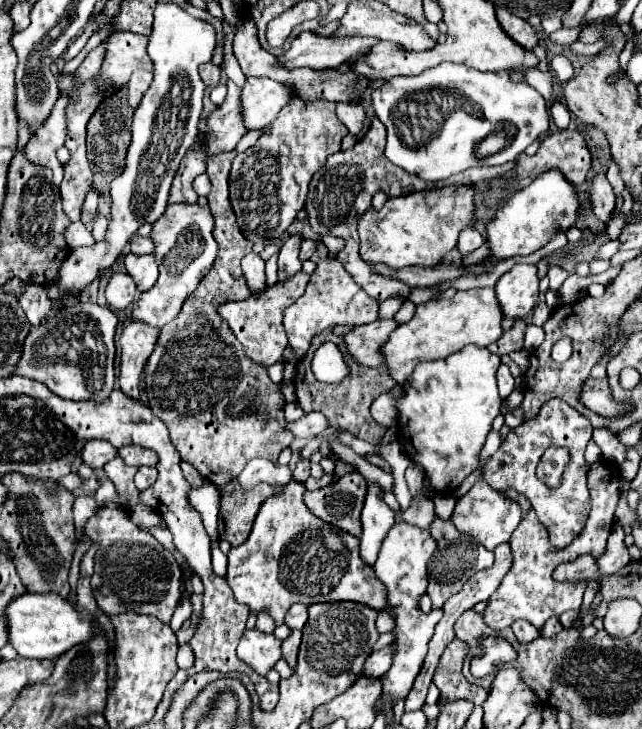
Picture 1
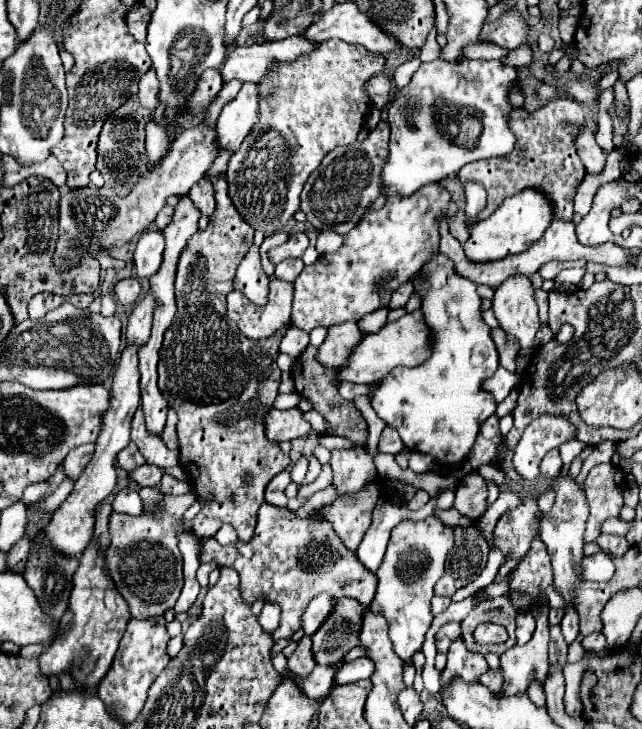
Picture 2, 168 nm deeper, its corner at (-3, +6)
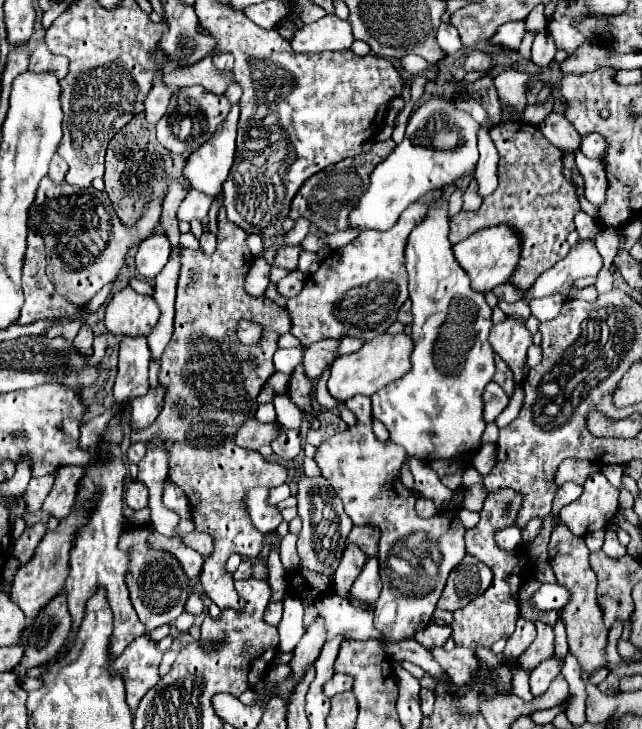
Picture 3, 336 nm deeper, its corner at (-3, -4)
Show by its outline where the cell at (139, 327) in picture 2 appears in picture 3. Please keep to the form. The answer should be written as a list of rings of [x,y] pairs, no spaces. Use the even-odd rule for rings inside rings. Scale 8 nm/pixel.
[[[124,337],[120,343],[118,377],[114,385],[114,399],[118,405],[126,405],[136,397],[144,397],[148,385],[150,349],[146,339]]]

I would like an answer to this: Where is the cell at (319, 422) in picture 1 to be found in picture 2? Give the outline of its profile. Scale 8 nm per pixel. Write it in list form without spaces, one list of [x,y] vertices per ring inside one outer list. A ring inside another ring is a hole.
[[[270,409],[270,413],[264,419],[266,423],[266,437],[270,441],[284,441],[284,439],[296,439],[306,437],[312,425],[304,419],[304,413],[300,409]]]

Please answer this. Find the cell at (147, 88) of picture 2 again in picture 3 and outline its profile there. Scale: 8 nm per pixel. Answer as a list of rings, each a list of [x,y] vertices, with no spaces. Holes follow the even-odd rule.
[[[156,83],[150,89],[150,93],[146,95],[146,103],[144,103],[146,105],[144,113],[146,113],[148,123],[156,125],[164,117],[166,109],[168,109],[168,103],[170,103],[170,97],[172,97],[172,89],[166,87],[164,83]]]

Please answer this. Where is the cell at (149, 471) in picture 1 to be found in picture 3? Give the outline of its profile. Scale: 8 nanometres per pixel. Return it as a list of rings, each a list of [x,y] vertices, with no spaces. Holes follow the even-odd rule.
[[[130,481],[126,487],[126,505],[132,511],[148,507],[148,489],[140,481]]]

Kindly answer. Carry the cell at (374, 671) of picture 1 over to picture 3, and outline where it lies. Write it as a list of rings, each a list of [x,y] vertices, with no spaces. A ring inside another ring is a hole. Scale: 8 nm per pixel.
[[[334,673],[332,679],[324,685],[324,695],[326,697],[334,697],[334,695],[350,691],[350,689],[352,689],[352,677],[350,675],[342,675],[342,673]]]

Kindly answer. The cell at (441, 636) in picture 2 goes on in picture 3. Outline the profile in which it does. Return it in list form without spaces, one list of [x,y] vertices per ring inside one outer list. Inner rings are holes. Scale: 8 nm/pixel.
[[[434,621],[428,623],[428,627],[424,627],[424,631],[420,631],[420,635],[416,635],[418,643],[424,643],[424,647],[442,647],[448,637],[452,635],[452,629],[448,625],[436,625]]]

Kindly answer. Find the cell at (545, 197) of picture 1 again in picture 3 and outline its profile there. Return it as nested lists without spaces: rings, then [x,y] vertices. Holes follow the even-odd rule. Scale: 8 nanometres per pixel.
[[[496,225],[496,227],[476,231],[462,243],[454,245],[452,251],[454,251],[454,259],[468,273],[468,277],[472,281],[472,291],[486,293],[486,291],[492,291],[496,285],[506,283],[510,279],[510,275],[516,269],[516,263],[520,259],[520,237],[516,235],[516,231],[512,231],[512,227]]]

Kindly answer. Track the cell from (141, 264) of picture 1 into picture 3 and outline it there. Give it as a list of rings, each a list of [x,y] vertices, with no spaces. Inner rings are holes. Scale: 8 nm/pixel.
[[[150,235],[138,245],[136,269],[142,277],[154,279],[170,257],[170,241],[166,235]]]

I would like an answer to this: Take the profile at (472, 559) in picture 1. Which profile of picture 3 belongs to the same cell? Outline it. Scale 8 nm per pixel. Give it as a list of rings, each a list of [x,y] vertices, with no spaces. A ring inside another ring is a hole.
[[[466,555],[460,565],[456,565],[448,577],[448,583],[438,601],[438,609],[456,611],[466,607],[474,597],[482,595],[492,583],[492,569],[480,559]]]

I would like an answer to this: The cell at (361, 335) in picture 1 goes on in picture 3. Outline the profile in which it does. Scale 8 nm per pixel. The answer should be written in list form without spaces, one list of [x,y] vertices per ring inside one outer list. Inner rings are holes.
[[[324,339],[320,343],[304,347],[304,357],[302,357],[304,373],[310,379],[318,379],[324,367],[336,359],[336,347],[338,347],[338,339]]]

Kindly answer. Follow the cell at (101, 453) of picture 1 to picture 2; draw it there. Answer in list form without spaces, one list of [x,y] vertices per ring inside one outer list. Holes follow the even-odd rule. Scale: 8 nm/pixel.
[[[88,443],[88,445],[80,445],[80,447],[72,449],[72,451],[66,455],[66,459],[64,459],[62,467],[64,467],[64,471],[66,471],[66,475],[68,475],[68,477],[72,477],[72,479],[80,477],[80,473],[86,469],[88,461],[92,459],[94,447],[96,447],[94,443]]]

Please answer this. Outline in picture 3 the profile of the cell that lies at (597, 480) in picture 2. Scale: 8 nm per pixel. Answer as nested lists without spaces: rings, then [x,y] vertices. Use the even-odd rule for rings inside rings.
[[[592,473],[584,483],[584,493],[574,503],[562,507],[562,521],[574,535],[604,529],[618,511],[618,493],[604,473]]]

